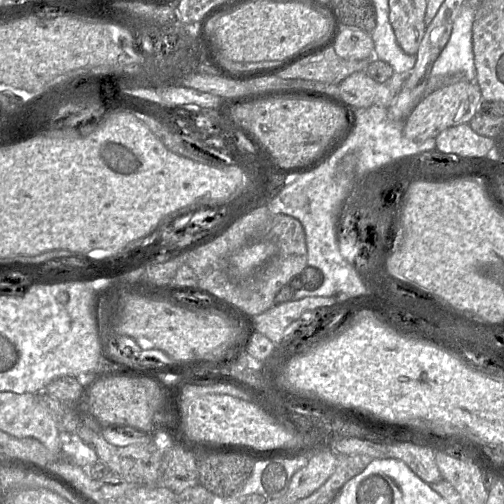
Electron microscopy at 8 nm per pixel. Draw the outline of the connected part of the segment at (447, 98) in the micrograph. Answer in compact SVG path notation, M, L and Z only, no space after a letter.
M458 82L436 89L423 97L404 122L403 134L415 142L436 138L443 130L469 123L483 109L483 97L477 82Z

